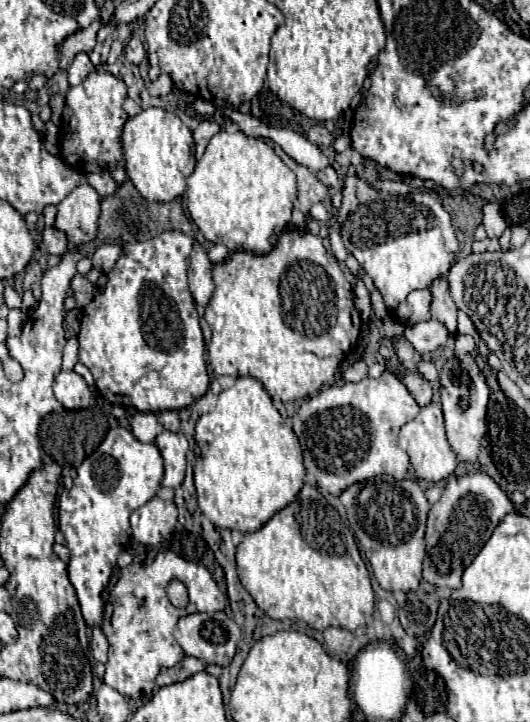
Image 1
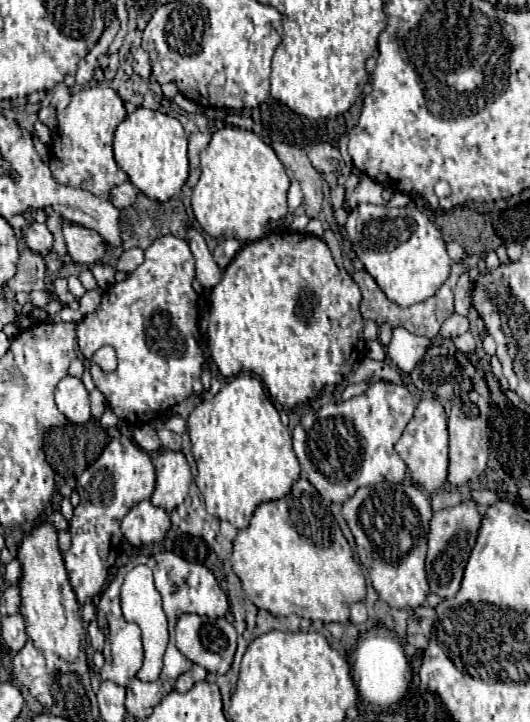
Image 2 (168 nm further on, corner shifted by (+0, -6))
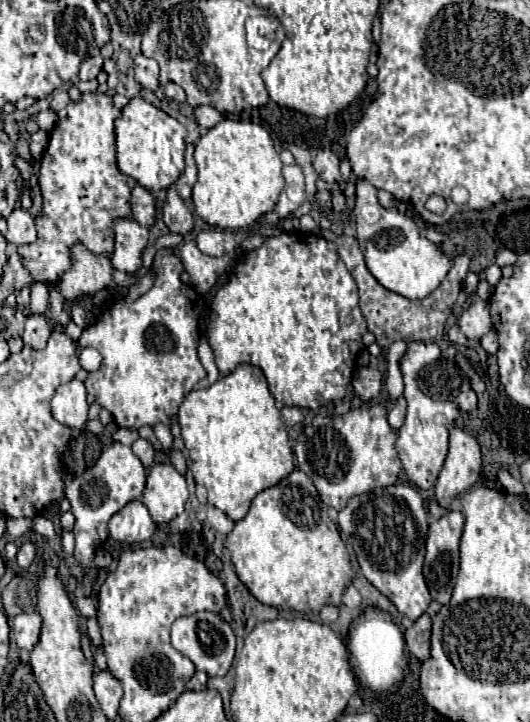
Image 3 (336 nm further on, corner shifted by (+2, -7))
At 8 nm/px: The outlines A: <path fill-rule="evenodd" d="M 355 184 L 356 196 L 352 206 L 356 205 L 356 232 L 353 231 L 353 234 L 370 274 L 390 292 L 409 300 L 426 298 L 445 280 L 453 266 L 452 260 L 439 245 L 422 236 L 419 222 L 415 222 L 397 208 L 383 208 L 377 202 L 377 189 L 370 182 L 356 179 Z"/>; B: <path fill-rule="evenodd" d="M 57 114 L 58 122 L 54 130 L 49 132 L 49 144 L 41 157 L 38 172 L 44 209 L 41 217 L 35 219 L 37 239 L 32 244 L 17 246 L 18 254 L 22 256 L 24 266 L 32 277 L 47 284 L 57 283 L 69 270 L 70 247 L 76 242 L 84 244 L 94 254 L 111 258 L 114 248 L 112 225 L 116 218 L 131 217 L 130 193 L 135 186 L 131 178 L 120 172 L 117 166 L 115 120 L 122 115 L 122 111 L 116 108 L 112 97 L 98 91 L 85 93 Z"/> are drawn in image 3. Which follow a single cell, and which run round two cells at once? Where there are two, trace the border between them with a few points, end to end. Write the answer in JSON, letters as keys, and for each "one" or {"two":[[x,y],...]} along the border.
{"A":"one","B":"one"}

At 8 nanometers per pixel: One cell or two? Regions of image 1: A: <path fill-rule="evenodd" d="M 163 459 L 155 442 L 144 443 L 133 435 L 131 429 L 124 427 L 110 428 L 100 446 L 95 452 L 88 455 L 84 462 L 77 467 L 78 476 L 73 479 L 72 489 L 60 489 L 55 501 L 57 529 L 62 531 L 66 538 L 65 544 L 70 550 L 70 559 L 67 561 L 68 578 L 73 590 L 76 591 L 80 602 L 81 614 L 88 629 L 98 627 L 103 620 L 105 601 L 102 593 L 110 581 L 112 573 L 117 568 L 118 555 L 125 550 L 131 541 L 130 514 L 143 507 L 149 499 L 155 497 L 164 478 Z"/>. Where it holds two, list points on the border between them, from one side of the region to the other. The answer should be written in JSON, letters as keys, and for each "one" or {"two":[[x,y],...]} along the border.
{"A":"one"}

